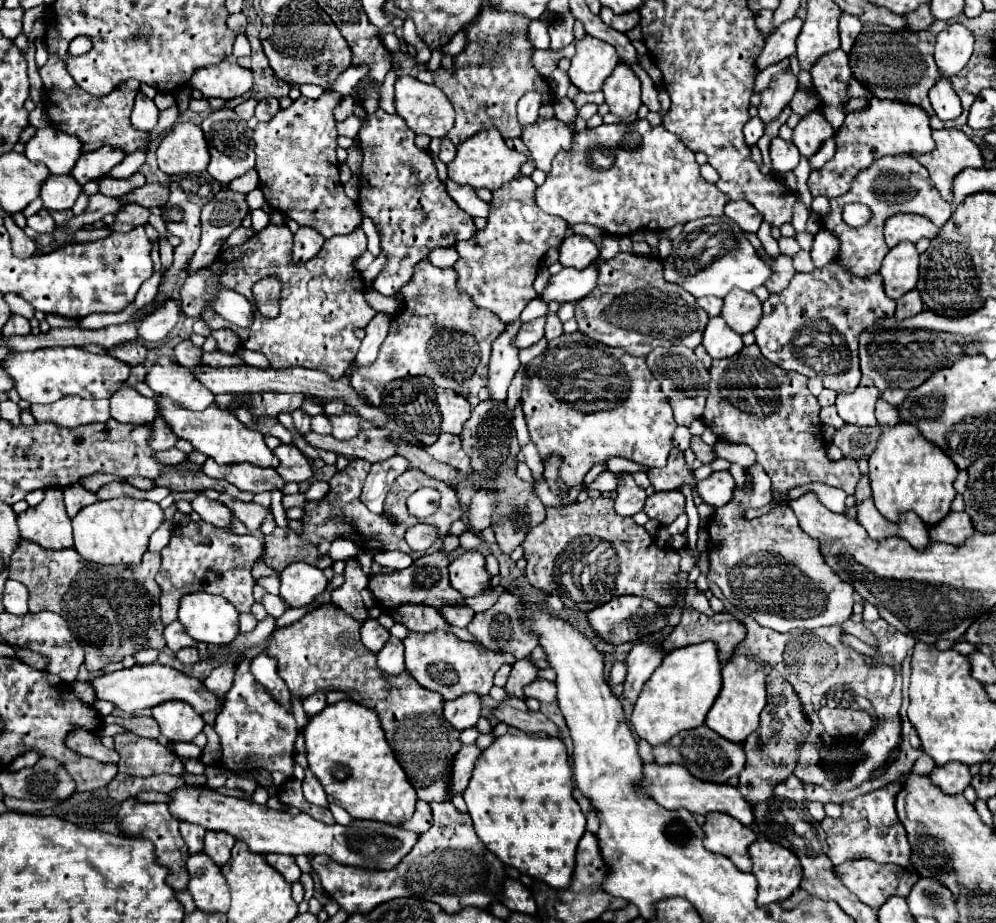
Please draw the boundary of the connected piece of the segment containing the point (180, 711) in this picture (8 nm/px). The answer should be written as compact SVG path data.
M168 701L152 707L152 717L168 741L192 741L202 729L202 717L184 701Z

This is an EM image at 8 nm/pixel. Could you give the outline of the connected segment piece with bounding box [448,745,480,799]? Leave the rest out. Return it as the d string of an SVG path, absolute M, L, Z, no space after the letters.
M468 745L462 747L454 761L452 761L452 773L450 773L450 781L448 781L448 799L452 799L454 795L462 795L466 791L466 785L470 781L474 763L480 755L480 749L476 745Z

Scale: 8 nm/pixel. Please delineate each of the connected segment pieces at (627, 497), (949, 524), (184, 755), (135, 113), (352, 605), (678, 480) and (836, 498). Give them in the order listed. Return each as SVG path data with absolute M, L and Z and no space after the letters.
M620 473L618 475L618 489L616 489L618 497L614 501L614 509L616 515L620 517L632 517L634 513L642 511L644 507L644 499L647 498L646 491L640 489L630 473Z
M948 513L948 517L944 517L944 521L940 521L940 525L932 525L932 529L928 529L930 541L940 541L940 543L950 543L950 545L960 545L966 541L966 537L970 537L974 533L972 521L968 517L968 513Z
M174 743L172 751L178 755L180 761L186 761L186 759L192 759L192 757L198 759L200 753L202 753L202 749L196 747L194 743Z
M142 91L136 95L136 103L134 103L134 109L132 109L132 125L134 129L140 129L140 131L152 131L154 125L158 123L158 107L154 105L152 99L148 99Z
M356 559L346 561L346 571L344 571L344 585L332 593L332 603L352 615L356 621L364 623L368 619L368 609L362 603L362 589L368 587L368 577L362 573L362 567Z
M672 449L666 467L662 467L662 469L650 469L648 477L650 477L652 487L656 491L672 491L672 489L682 489L684 485L692 485L694 504L699 506L702 503L700 497L698 497L698 493L696 493L696 487L694 487L696 485L694 471L686 465L684 455L678 449Z
M810 483L810 485L802 485L802 487L794 487L790 491L790 499L796 499L796 497L802 497L804 493L816 493L816 497L820 497L820 501L830 507L832 511L838 511L838 513L844 513L846 505L846 493L842 493L840 489L836 487L828 487L824 483Z

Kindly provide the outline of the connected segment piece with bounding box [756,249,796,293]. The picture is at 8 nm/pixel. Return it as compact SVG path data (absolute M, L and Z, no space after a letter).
M756 249L756 251L760 253L760 259L772 269L772 279L766 281L766 289L770 293L780 293L796 274L794 267L792 267L792 259L786 257L786 255L768 257L764 249Z

